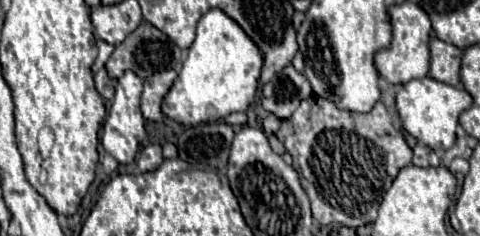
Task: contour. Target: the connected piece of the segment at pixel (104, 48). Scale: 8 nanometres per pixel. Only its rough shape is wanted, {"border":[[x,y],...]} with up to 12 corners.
{"border":[[98,41],[98,57],[92,71],[96,73],[108,61],[114,47]]}

